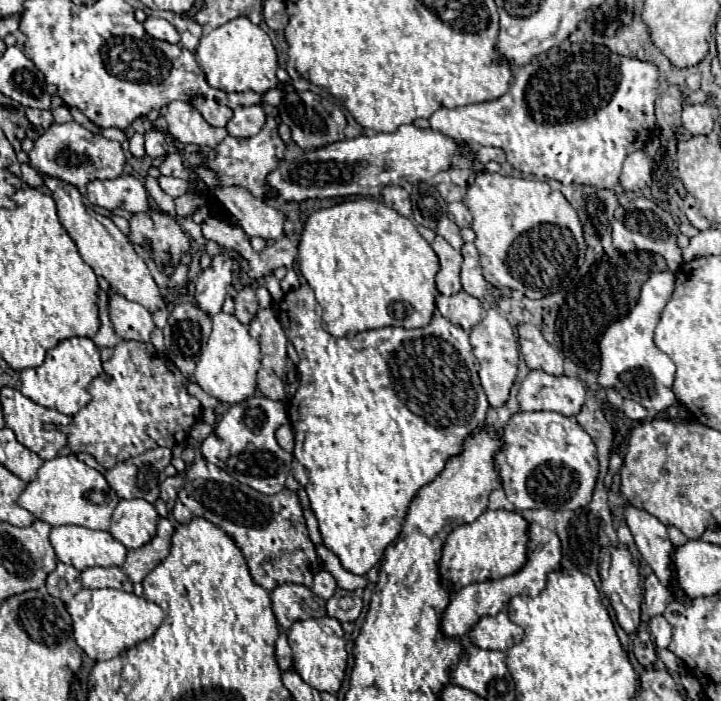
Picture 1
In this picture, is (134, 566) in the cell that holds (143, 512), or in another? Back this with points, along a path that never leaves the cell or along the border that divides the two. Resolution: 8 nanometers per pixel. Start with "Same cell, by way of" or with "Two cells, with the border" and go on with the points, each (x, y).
Two cells, with the border (128, 550), (138, 549), (149, 543), (155, 536), (157, 523), (160, 521), (160, 518)

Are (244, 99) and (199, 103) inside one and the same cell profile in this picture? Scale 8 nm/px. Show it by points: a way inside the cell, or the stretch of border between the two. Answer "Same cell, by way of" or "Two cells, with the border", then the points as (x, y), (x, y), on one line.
Two cells, with the border (213, 98), (217, 101), (217, 103), (230, 107), (233, 110)

